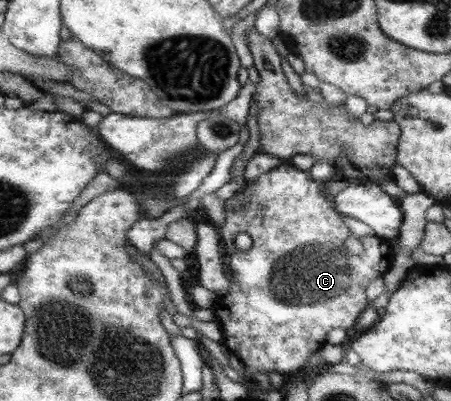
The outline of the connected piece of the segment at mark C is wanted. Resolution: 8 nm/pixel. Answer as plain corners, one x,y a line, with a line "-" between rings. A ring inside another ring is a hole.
283,162
279,166
268,170
265,173
258,175
252,179
254,182
250,184
250,188
246,186
242,193
244,193
244,204
242,204
242,210
234,212
234,210
225,209
224,221
219,228
219,237
224,248
223,257
225,260
226,271
225,277
228,279
228,290
226,294
218,296
215,299
215,303
211,309
216,315
215,322
220,325
223,333
223,345
227,347
227,350
231,355
235,355
237,359
243,363
245,369
245,376
250,377
250,373
265,373
269,371
276,371
276,373
286,376
294,376
296,371
300,371
302,367
308,366
308,357
315,351
319,351
322,345
325,343
326,333
334,328
350,329
356,323
360,311
366,307
366,289
368,284
372,283
372,280
378,276
383,276
393,264
392,244
389,240
379,238
376,236
361,236
358,238
362,244
362,252
354,255
352,253
344,253
342,249
342,243
344,239
350,235
348,229
342,225
340,221
340,215
338,210
332,209
330,201
326,201
324,197
324,191
322,191
322,183
312,181
311,175
307,172
296,169
289,162
-
236,233
247,233
251,237
251,246
248,250
238,250
234,247
233,237

